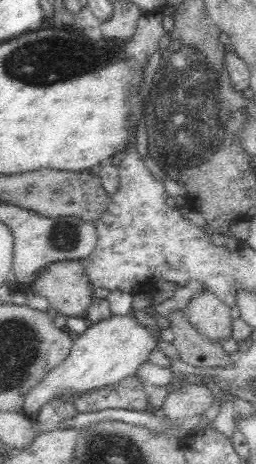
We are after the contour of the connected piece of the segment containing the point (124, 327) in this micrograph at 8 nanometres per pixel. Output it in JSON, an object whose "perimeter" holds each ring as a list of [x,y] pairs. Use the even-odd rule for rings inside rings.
{"perimeter":[[[128,314],[125,316],[118,316],[118,317],[109,317],[106,318],[104,321],[91,324],[87,326],[87,330],[81,335],[74,335],[73,340],[73,347],[69,350],[67,357],[61,361],[61,364],[58,367],[55,367],[52,371],[49,371],[41,382],[36,383],[36,386],[27,394],[27,397],[24,399],[24,404],[22,405],[22,413],[26,414],[28,417],[36,417],[45,405],[49,405],[51,401],[56,401],[57,399],[62,399],[62,401],[69,401],[72,402],[73,397],[81,397],[81,395],[85,395],[85,393],[91,393],[91,391],[97,391],[97,389],[103,389],[103,387],[109,387],[109,385],[115,385],[124,381],[126,378],[135,378],[138,377],[139,369],[142,365],[147,363],[147,356],[149,355],[150,351],[157,347],[157,339],[161,337],[161,333],[159,336],[153,336],[149,330],[145,330],[145,326],[141,326],[136,319],[133,319],[132,315]]]}

